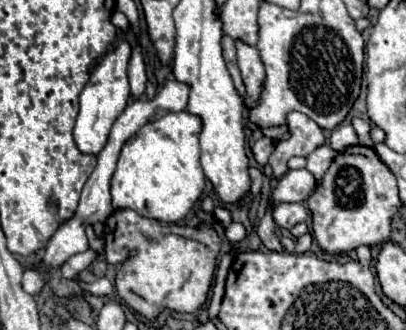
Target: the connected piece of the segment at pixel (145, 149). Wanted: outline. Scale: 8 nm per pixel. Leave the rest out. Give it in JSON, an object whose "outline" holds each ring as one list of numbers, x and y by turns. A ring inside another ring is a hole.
{"outline":[[188,111,166,113,164,117,146,123,130,137,118,157,116,171,110,181,114,209,132,209,142,217,176,223,196,203,204,191,204,173,200,167,200,119]]}

